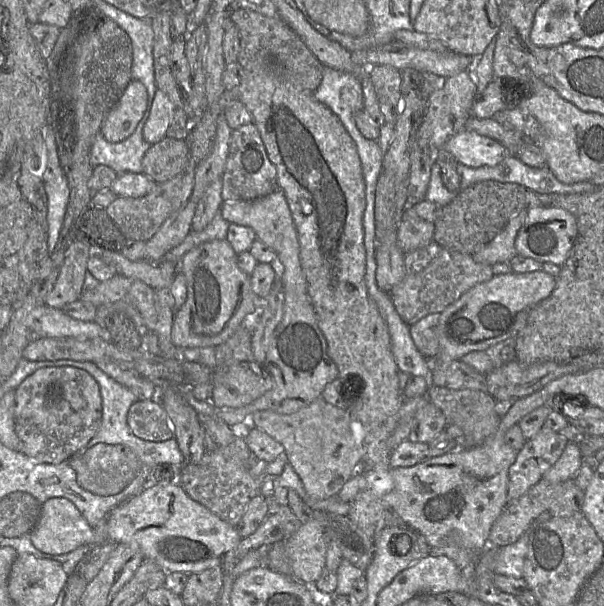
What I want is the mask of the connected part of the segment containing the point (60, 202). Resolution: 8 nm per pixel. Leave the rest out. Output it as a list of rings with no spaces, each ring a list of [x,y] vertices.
[[[65,174],[57,176],[52,181],[44,182],[44,189],[47,196],[47,247],[51,256],[58,242],[70,197],[70,189]]]

